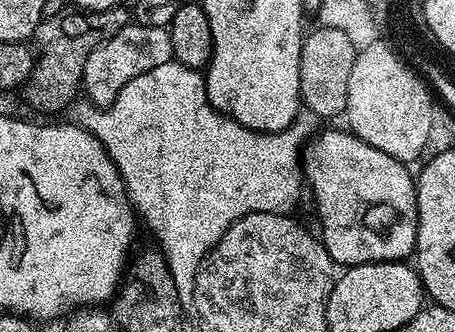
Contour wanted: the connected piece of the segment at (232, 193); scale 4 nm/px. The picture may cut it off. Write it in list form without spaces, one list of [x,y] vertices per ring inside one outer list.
[[[174,58],[125,82],[108,108],[82,103],[74,105],[74,123],[96,136],[117,166],[131,207],[159,239],[158,247],[167,260],[169,274],[173,274],[173,286],[177,286],[177,298],[185,310],[191,308],[193,286],[201,262],[225,230],[229,230],[231,223],[254,212],[286,213],[287,204],[279,200],[279,188],[295,188],[299,180],[301,184],[301,153],[313,132],[310,119],[296,119],[294,124],[280,132],[255,132],[241,126],[209,102],[204,73],[180,64]]]

